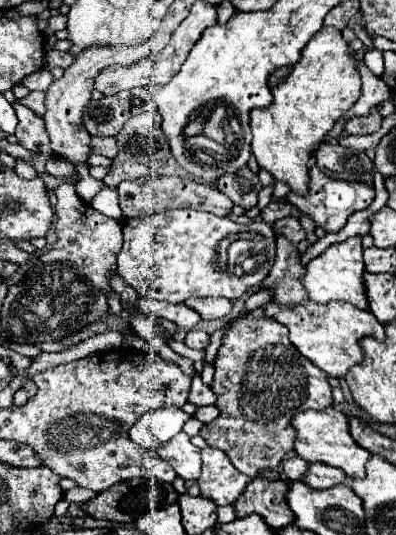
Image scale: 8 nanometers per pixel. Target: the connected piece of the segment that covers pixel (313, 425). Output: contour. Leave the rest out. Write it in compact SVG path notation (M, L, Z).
M329 407L323 411L303 411L291 419L291 427L297 433L295 443L293 443L293 451L301 459L305 459L309 463L325 463L331 467L339 467L349 477L365 477L365 463L371 453L367 453L363 447L359 447L353 441L345 413L341 413L335 407Z

